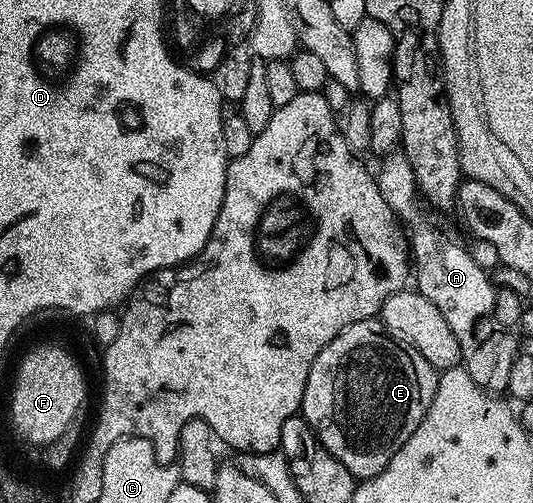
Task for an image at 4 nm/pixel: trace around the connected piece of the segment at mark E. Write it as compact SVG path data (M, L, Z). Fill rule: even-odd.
M381 321L354 322L341 330L316 356L308 372L308 380L302 397L301 417L322 443L322 447L344 464L355 479L376 476L392 460L392 456L416 432L420 420L436 396L438 374L433 366L420 356L420 352L403 346L384 332Z

